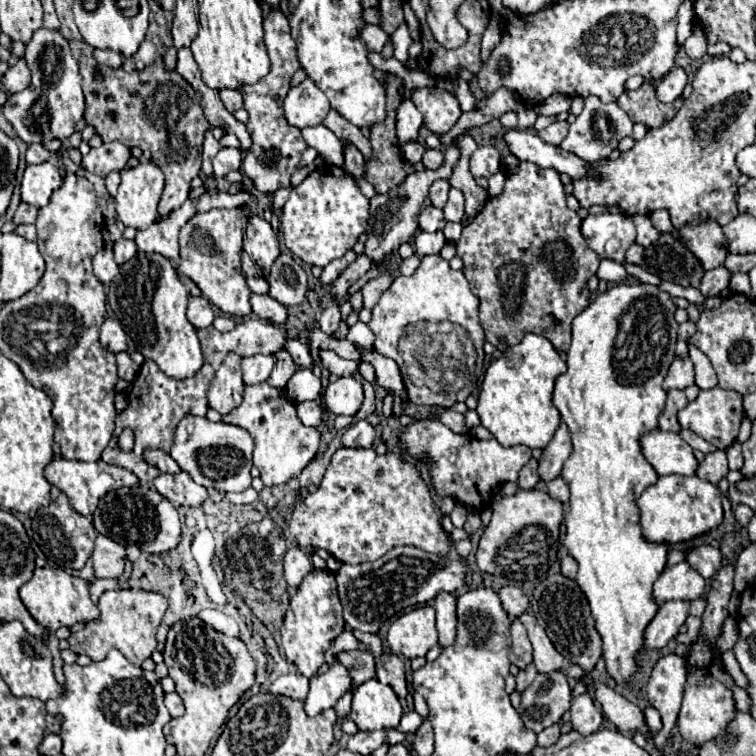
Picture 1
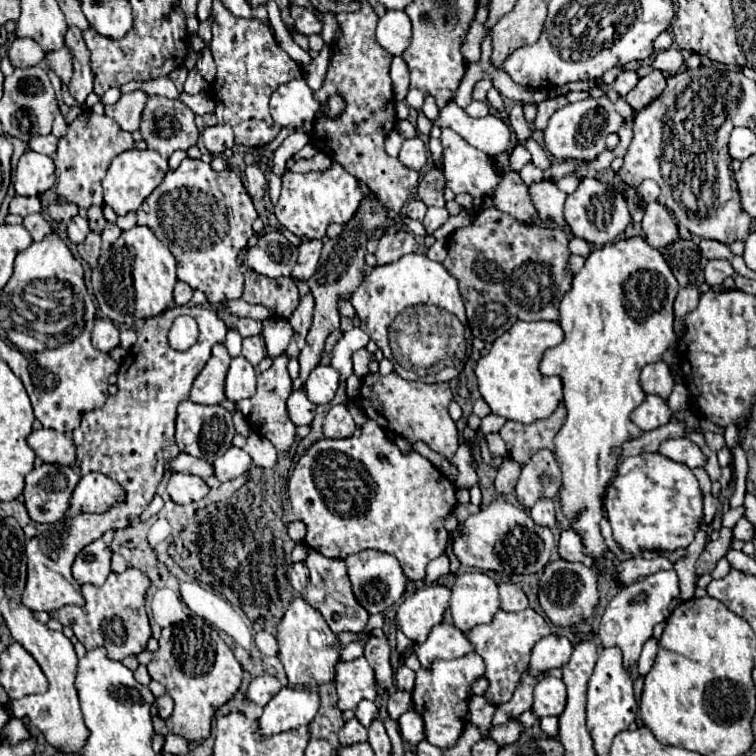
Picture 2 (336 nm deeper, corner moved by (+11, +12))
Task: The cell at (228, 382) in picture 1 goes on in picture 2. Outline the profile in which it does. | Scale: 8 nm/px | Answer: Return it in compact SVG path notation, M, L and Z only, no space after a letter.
M215 344L209 362L197 374L189 400L195 404L221 404L225 400L225 374L229 368L229 354L225 344Z

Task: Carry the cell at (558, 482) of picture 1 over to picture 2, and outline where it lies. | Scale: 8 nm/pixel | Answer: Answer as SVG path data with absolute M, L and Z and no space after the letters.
M545 498L545 500L539 500L531 510L529 510L529 516L533 518L533 522L537 526L547 526L547 528L553 528L555 526L555 502Z

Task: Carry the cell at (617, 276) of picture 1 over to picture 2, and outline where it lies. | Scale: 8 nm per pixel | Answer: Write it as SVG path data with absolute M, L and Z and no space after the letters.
M573 236L573 238L569 240L569 250L571 250L571 254L579 254L579 256L583 256L583 258L591 252L589 244L587 244L585 240L577 238L577 236Z

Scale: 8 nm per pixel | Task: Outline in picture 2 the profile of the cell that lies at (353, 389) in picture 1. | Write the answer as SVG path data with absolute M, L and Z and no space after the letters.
M319 364L305 382L305 392L313 404L329 404L337 392L339 374L333 366Z

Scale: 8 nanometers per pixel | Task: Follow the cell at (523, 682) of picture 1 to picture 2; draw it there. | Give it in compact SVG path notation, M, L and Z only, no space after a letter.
M473 696L469 700L469 722L473 722L483 738L489 738L489 728L491 728L491 718L493 718L495 706L489 704L483 696Z

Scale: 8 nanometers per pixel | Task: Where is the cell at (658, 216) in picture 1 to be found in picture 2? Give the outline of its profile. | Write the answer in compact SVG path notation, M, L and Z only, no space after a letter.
M643 180L643 182L637 186L637 194L641 196L641 200L643 200L645 204L649 204L649 202L653 202L653 200L659 198L659 186L657 186L657 182L653 182L653 180Z

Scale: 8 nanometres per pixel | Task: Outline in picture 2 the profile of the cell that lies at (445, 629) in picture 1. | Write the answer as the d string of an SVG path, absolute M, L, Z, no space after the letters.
M443 622L443 624L437 624L437 628L431 630L429 638L417 646L415 654L421 662L421 666L425 670L429 670L435 660L461 658L461 656L469 654L471 650L473 650L473 646L469 644L469 640L465 640L463 632L457 630L455 626Z

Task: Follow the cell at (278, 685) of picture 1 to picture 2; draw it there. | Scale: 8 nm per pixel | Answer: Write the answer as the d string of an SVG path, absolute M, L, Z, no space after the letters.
M257 676L247 688L247 698L259 706L265 706L279 690L281 682L275 676Z

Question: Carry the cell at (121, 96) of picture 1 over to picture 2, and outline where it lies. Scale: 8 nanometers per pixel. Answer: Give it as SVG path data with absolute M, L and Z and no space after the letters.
M149 96L139 130L149 148L157 150L163 158L169 158L175 150L195 146L199 138L195 114L179 100L163 96Z

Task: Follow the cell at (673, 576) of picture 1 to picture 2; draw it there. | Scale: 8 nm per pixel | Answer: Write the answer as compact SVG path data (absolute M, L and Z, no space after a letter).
M663 570L655 572L647 578L641 578L629 586L625 586L607 606L601 626L599 626L599 642L603 648L617 646L623 652L623 666L629 670L633 664L637 664L643 644L653 636L653 626L657 622L663 622L669 618L669 602L679 596L679 578L675 570Z

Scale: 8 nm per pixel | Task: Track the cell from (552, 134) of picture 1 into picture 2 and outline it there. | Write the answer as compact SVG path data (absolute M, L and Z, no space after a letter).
M559 96L559 98L551 98L551 100L545 100L545 102L541 102L541 104L537 106L535 128L537 128L537 130L543 130L543 128L547 126L547 120L551 118L551 114L553 114L555 110L559 110L561 106L565 106L565 104L569 104L567 96Z

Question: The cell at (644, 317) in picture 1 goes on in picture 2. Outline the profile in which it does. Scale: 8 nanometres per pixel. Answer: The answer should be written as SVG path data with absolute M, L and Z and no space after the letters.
M625 238L611 244L605 244L593 250L585 258L585 266L581 272L573 276L571 288L565 292L559 304L559 324L565 332L565 340L543 354L541 374L545 376L561 376L563 380L563 396L567 406L567 420L563 428L555 436L555 458L561 464L563 472L563 488L561 488L561 504L563 516L571 522L571 528L581 536L585 552L599 560L605 542L599 532L599 520L605 516L601 512L603 494L613 478L613 468L619 456L619 446L639 436L641 430L629 420L629 412L645 400L645 392L639 386L641 368L649 362L659 362L663 352L677 344L677 336L673 330L673 300L677 296L679 284L665 262L663 254L649 246L645 238Z

